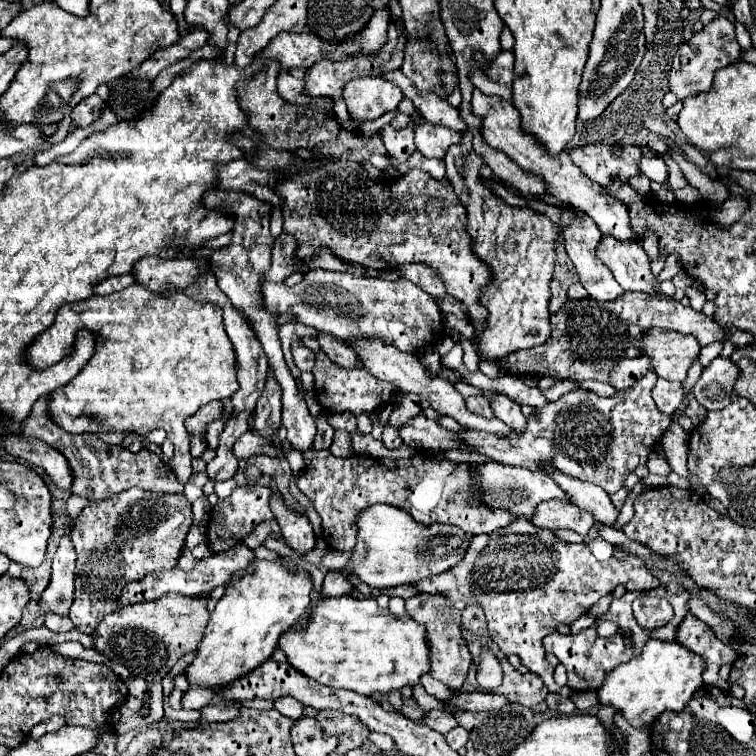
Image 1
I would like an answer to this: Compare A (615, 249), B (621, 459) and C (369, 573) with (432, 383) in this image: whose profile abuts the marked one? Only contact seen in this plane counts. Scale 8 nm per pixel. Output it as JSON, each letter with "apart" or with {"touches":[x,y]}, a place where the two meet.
{"A":"apart","B":{"touches":[489,432]},"C":"apart"}

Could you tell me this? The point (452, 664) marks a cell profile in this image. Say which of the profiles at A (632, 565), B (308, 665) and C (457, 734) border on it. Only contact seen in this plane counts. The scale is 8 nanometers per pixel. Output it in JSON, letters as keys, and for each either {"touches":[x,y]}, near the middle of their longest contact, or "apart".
{"A":{"touches":[436,594]},"B":{"touches":[426,638]},"C":"apart"}

